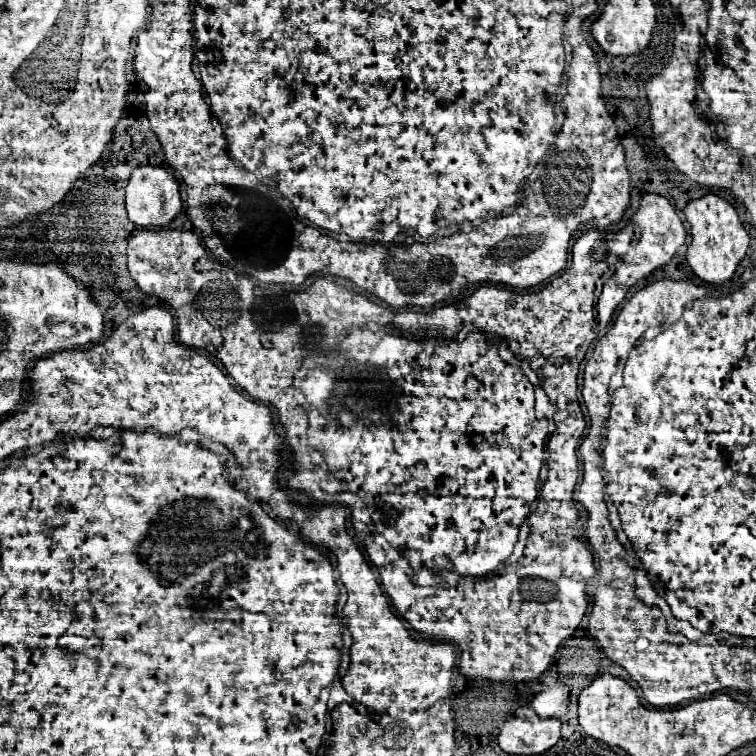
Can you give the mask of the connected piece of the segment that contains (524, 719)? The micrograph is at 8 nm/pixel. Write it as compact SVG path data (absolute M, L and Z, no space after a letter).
M520 707L510 719L504 721L498 745L514 755L540 755L556 745L560 739L558 719L540 719L530 707Z

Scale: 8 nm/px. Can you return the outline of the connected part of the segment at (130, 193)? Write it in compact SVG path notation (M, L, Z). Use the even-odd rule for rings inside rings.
M140 165L132 171L126 185L126 211L132 223L140 227L164 227L182 209L180 187L176 177L162 165Z

